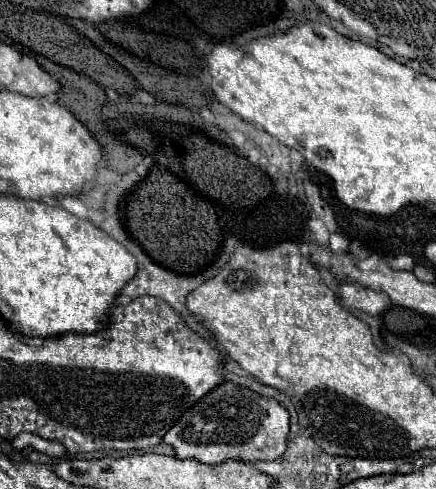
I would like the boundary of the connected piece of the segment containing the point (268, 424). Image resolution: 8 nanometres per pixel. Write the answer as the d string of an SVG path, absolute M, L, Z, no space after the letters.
M231 381L221 383L217 389L213 389L209 395L205 395L197 405L193 405L163 437L163 441L167 445L171 445L175 449L175 457L179 459L195 459L207 465L219 465L223 461L229 459L237 459L237 461L271 461L277 459L283 451L285 451L285 443L287 443L287 435L289 435L289 413L285 411L285 407L281 403L277 403L275 399L265 399L245 387L239 387Z

